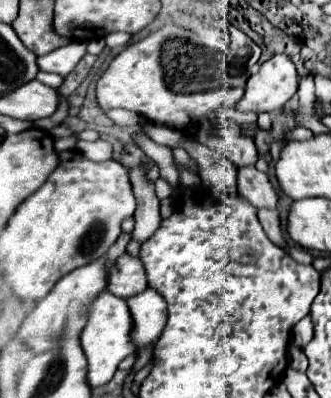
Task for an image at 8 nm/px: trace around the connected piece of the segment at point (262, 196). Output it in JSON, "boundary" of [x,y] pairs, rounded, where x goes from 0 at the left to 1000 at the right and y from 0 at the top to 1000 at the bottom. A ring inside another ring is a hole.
{"boundary":[[[728,420],[716,435],[716,475],[722,485],[776,525],[831,525],[837,520],[837,480],[825,475],[813,445],[782,435],[770,420]]]}

